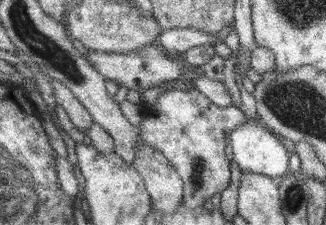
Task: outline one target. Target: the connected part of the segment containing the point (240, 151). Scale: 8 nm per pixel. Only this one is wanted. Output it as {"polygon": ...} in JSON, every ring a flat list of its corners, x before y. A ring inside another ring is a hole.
{"polygon":[[239,62,235,63,235,80,237,86,241,92,241,109,246,115,246,122,239,125,239,127,233,129,229,133,229,139,231,143,231,151,233,151,233,159,235,163,239,165,239,169,243,172,251,172,255,174,267,175,269,178,281,177,290,174,289,173,289,157,290,152,287,151,283,143,275,137,273,132,270,132,267,128,263,127,263,123,260,123,261,118,258,116,256,110,256,99,253,97,253,93,247,92,244,88,239,70]]}

